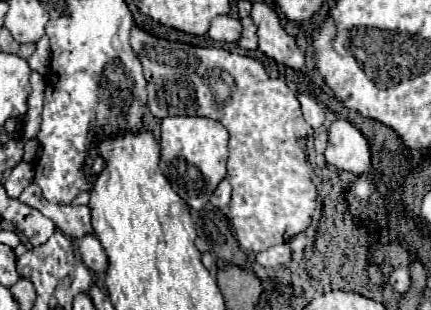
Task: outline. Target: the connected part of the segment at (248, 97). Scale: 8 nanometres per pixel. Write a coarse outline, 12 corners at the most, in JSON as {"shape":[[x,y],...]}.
{"shape":[[132,28],[156,118],[230,134],[244,252],[310,226],[312,134],[248,56]]}

